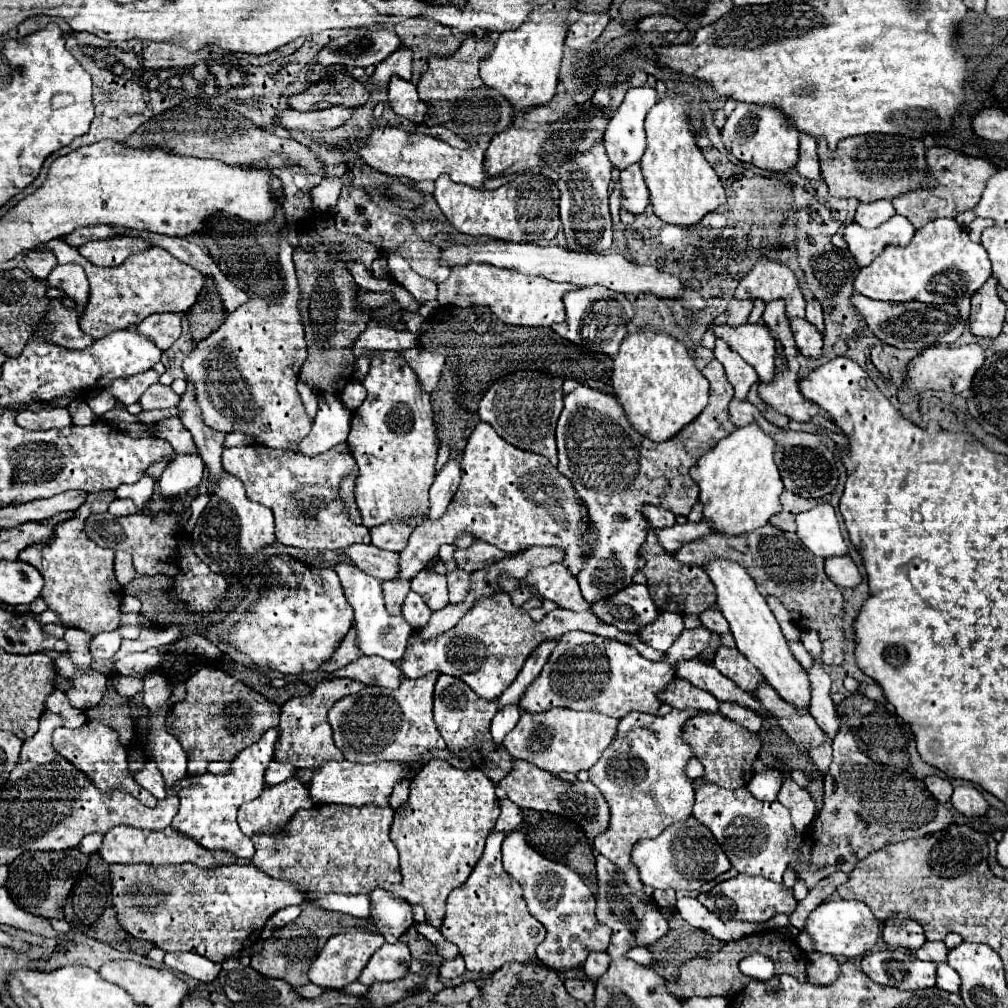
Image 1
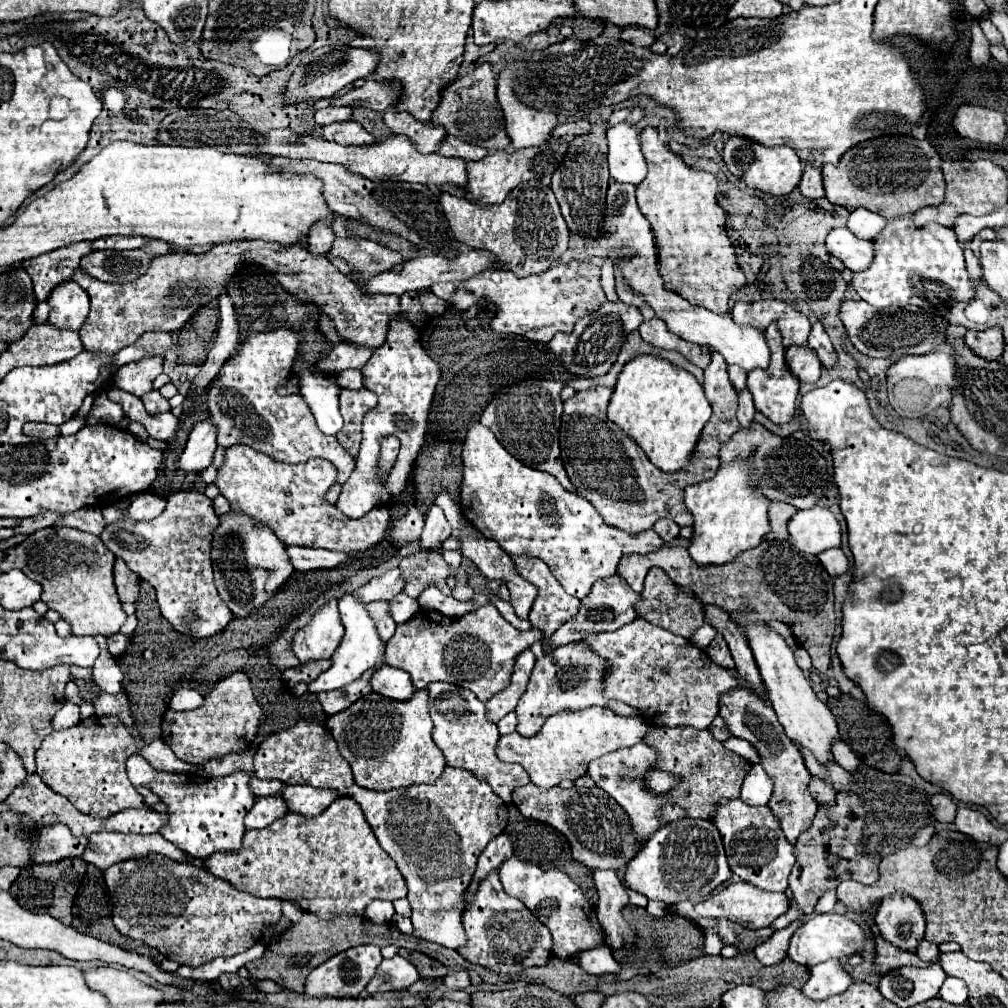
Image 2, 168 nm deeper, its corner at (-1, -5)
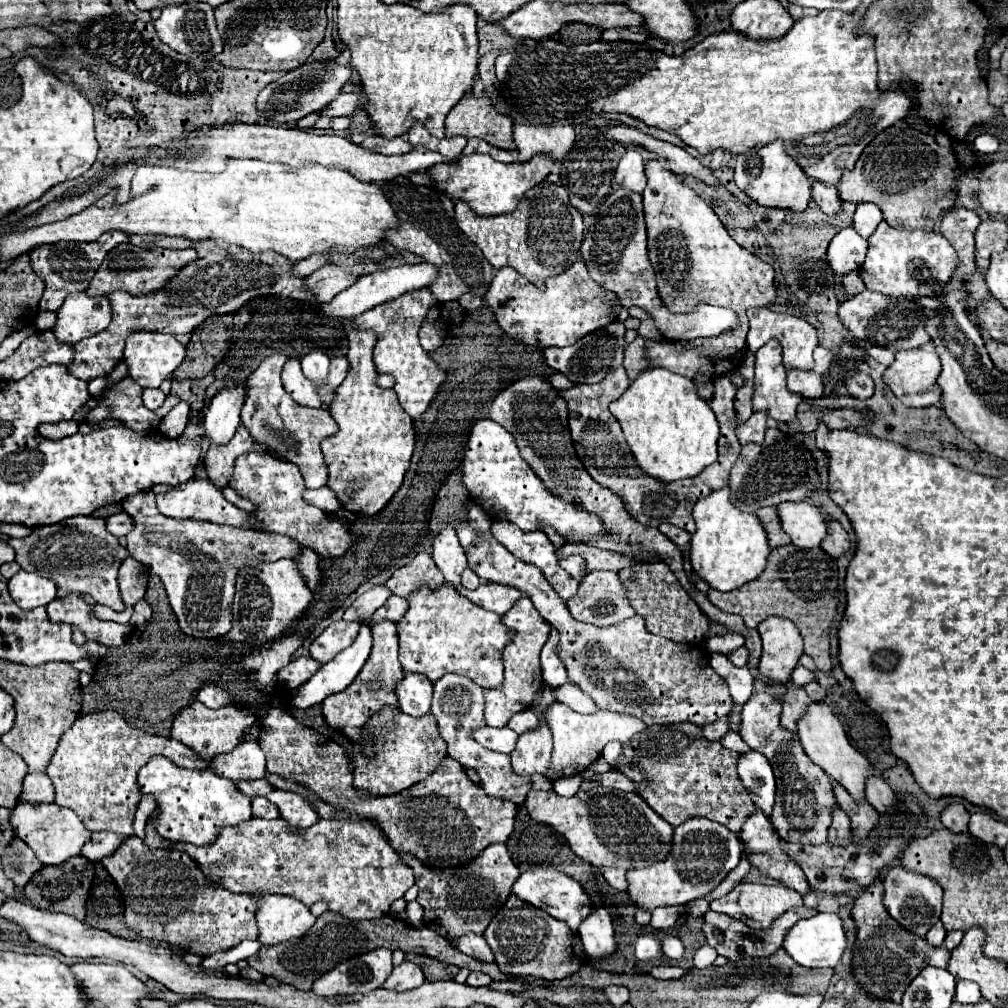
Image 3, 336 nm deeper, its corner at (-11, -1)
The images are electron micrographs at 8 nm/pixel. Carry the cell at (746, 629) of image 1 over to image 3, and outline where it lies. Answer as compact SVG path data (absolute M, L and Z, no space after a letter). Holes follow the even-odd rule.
M810 702L806 706L806 710L804 710L804 714L800 716L796 726L798 726L798 736L800 736L800 742L802 742L802 748L808 754L808 758L814 764L818 764L832 780L844 784L844 788L856 800L866 798L864 782L866 782L868 772L872 770L870 762L854 746L850 746L846 730L844 730L840 718L832 712L832 708L826 706L824 702Z

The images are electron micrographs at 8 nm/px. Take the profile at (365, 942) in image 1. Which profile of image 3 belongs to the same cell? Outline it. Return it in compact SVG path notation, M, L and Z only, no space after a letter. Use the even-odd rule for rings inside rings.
M376 948L362 956L350 958L326 972L314 982L318 996L344 996L356 992L372 992L384 984L392 972L392 950Z

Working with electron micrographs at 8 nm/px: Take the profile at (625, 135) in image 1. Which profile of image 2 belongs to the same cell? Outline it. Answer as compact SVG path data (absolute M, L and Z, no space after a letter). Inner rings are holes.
M620 122L616 126L610 126L608 134L608 166L610 176L616 182L626 184L640 184L646 178L646 160L640 150L640 140L636 134L636 126L630 126L626 122Z

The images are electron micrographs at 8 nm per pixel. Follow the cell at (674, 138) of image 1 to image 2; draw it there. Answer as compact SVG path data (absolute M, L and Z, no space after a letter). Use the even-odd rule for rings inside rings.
M644 128L640 146L648 164L648 176L636 186L636 200L656 238L658 272L664 286L686 298L690 304L717 314L728 314L728 300L746 286L746 276L736 262L734 246L724 232L726 214L716 204L718 180L708 172L686 166L680 156L672 154L658 140L658 132L652 128Z

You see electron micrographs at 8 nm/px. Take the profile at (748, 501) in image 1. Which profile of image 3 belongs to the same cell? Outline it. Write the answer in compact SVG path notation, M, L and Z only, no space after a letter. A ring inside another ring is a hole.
M730 486L702 496L696 502L692 516L696 520L696 532L690 540L690 562L694 572L698 572L698 576L710 584L710 588L730 592L760 576L770 552L768 536L756 514L740 512L740 508L730 502Z

